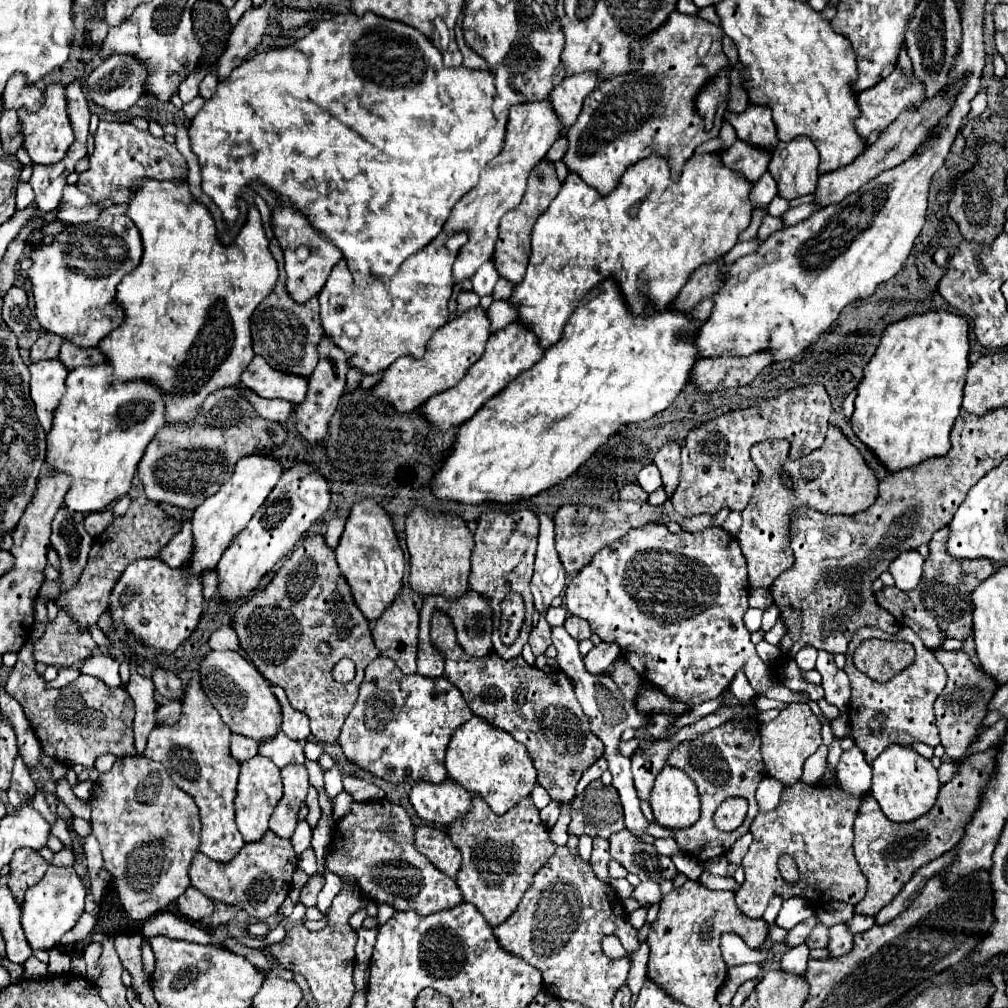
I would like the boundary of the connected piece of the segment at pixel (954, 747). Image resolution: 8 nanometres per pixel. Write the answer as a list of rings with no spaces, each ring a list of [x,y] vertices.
[[[937,649],[935,657],[945,667],[945,671],[949,675],[947,687],[935,699],[935,705],[933,705],[935,707],[935,721],[939,727],[939,737],[941,737],[941,745],[945,747],[945,753],[951,759],[959,759],[967,751],[967,747],[973,743],[973,739],[977,737],[979,725],[981,725],[983,717],[987,715],[987,703],[995,695],[997,685],[991,677],[987,677],[979,667],[975,667],[971,663],[971,659],[965,651]]]

